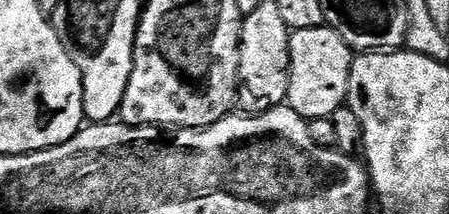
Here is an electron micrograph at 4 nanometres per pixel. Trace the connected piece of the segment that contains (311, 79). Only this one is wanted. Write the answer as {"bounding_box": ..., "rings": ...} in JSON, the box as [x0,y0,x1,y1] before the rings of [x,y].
{"bounding_box":[286,27,353,121],"rings":[[[321,27],[297,29],[291,34],[291,74],[286,104],[308,121],[331,117],[344,108],[349,91],[353,50],[336,29]]]}

